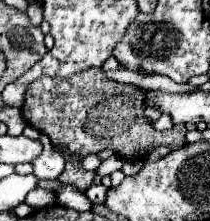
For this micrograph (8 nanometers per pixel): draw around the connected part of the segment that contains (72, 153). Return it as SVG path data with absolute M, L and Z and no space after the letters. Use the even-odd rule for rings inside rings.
M91 68L69 78L39 78L25 92L25 104L21 114L27 124L31 124L41 134L47 134L51 142L63 148L65 154L65 174L57 180L61 184L75 186L85 192L95 178L95 172L81 168L79 160L87 154L95 154L107 148L119 150L117 154L125 160L135 160L139 148L151 152L157 146L171 146L173 150L185 146L185 126L173 126L171 130L157 132L153 124L145 118L145 104L141 102L141 92L137 86L119 84L107 80L101 68ZM61 90L61 98L53 98Z

